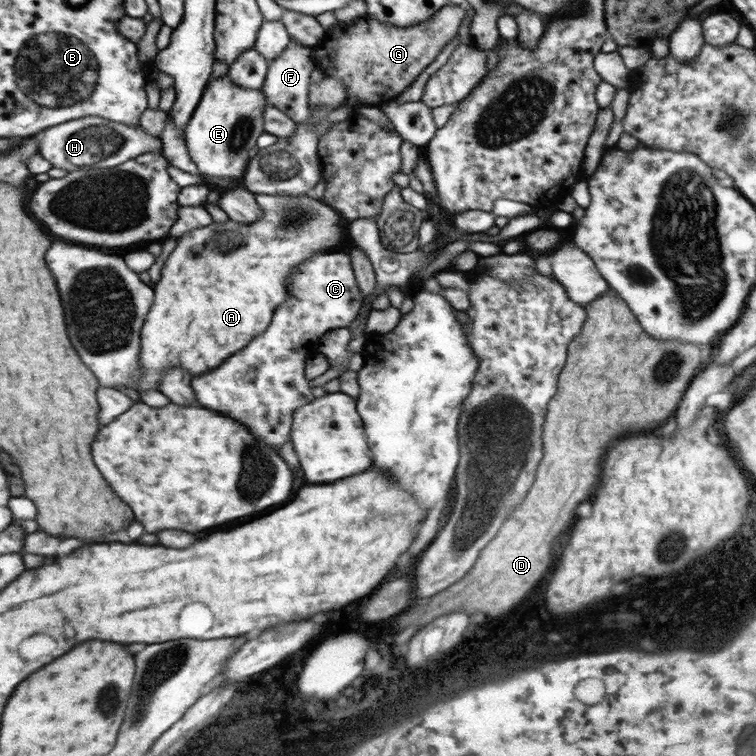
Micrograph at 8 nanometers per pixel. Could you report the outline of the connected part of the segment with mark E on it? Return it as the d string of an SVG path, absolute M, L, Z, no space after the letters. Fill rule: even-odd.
M227 74L211 82L187 128L190 155L204 175L216 180L242 179L246 166L251 166L250 150L256 148L256 138L265 132L265 108L266 96L262 90L238 87Z

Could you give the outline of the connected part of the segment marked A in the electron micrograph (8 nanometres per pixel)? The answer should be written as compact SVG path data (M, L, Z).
M260 193L255 194L255 199L258 205L260 205L261 218L254 223L242 224L233 222L231 219L222 222L222 224L212 224L212 226L206 226L206 228L200 228L200 230L194 230L190 234L186 234L184 238L179 239L178 246L174 250L174 254L170 256L166 268L164 268L164 274L162 274L159 282L154 285L157 289L157 303L154 305L150 315L148 315L148 321L143 330L142 335L142 377L140 377L140 385L138 385L137 392L140 394L140 401L142 392L148 392L148 390L160 390L160 384L166 376L166 372L174 370L174 368L184 368L188 372L194 372L194 376L202 376L206 372L212 372L224 363L227 358L230 358L234 352L238 352L238 349L244 348L252 339L262 334L266 327L272 321L272 315L274 315L274 309L280 306L280 304L286 301L286 278L290 274L290 270L294 266L298 266L300 262L304 262L308 256L314 256L318 252L326 252L328 248L334 248L338 246L338 242L342 240L344 236L344 226L342 226L342 220L340 220L340 214L334 208L330 208L328 204L322 204L318 202L318 198L311 196L270 196L268 194Z

